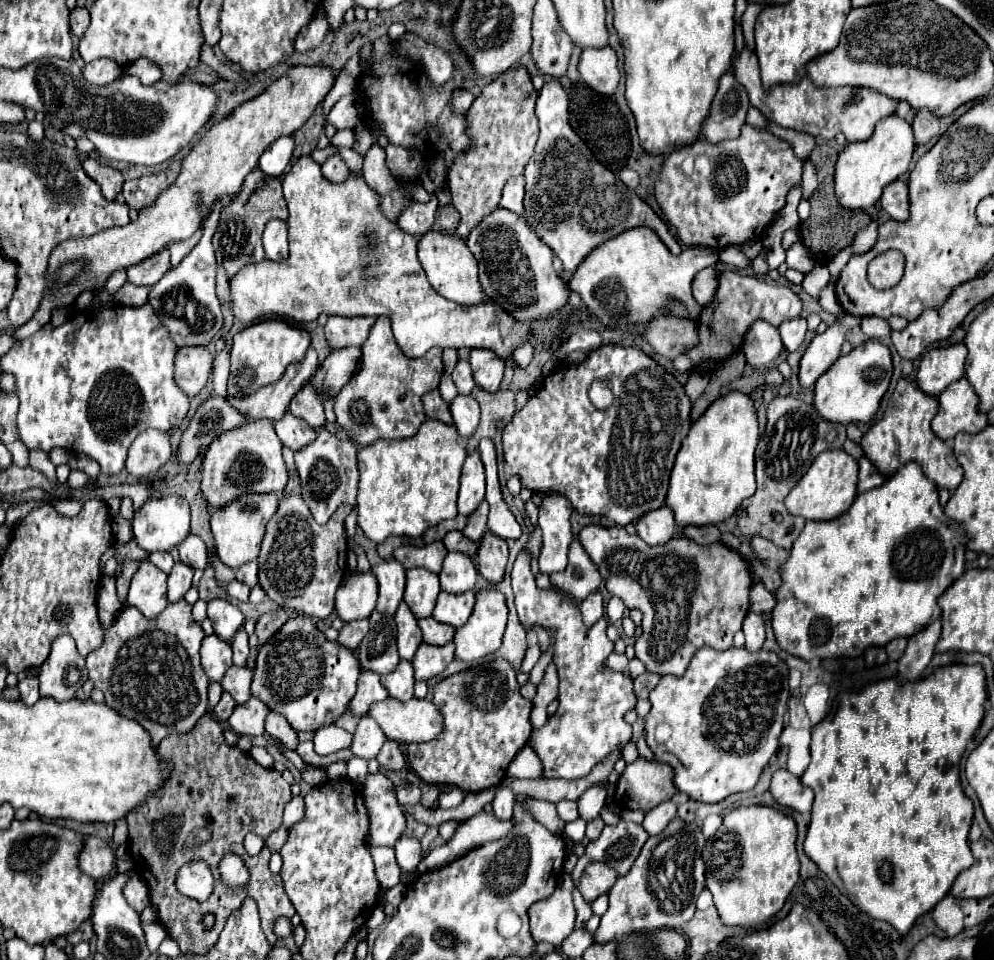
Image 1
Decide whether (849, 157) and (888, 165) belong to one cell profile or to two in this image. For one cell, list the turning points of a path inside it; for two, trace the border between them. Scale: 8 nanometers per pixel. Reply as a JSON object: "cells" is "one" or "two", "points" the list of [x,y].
{"cells":"one","points":[[888,162]]}

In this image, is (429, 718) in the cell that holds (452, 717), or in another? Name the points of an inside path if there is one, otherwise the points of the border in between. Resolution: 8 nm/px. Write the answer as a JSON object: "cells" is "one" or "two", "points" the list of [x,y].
{"cells":"two","points":[[407,744],[430,741],[444,729],[441,712],[433,705],[430,697]]}

